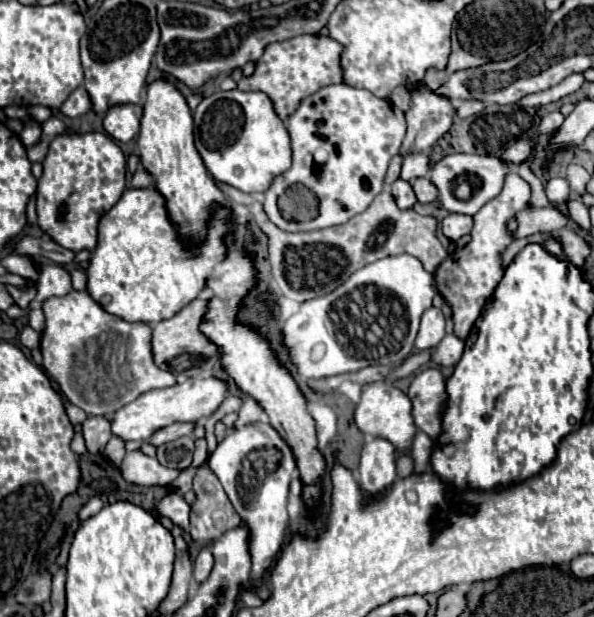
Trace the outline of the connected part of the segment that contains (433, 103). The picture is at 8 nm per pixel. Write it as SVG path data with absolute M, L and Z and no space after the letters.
M426 86L412 90L412 106L406 112L408 132L400 154L428 152L454 124L456 108L452 100Z

